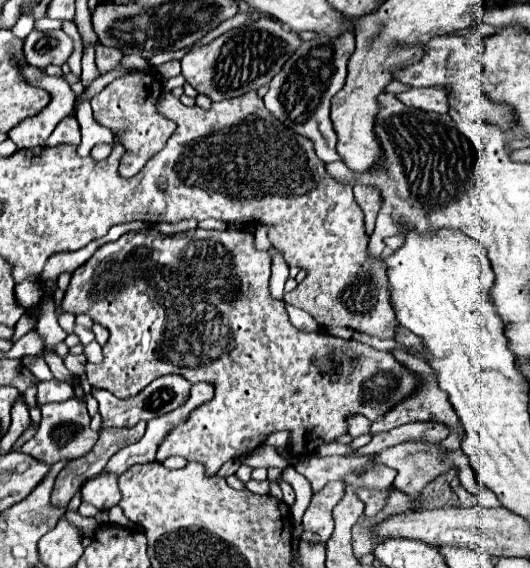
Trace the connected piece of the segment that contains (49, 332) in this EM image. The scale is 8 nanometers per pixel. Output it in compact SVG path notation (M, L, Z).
M46 304L44 306L46 310L44 310L44 316L40 316L40 320L38 320L38 324L36 324L36 330L38 330L38 334L40 334L40 338L42 338L42 352L38 354L38 358L44 358L48 352L54 352L54 348L56 348L56 344L60 344L60 342L64 342L66 340L66 332L58 326L58 318L56 318L56 314L54 314L54 304Z

